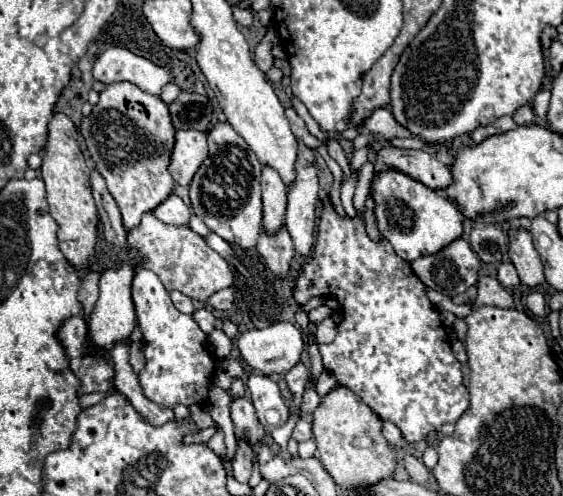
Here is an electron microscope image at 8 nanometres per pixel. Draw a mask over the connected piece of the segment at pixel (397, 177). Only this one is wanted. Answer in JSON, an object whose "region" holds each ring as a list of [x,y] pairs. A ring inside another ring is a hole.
{"region":[[[397,170],[377,174],[371,190],[375,198],[377,228],[381,236],[391,242],[395,254],[403,260],[413,262],[417,258],[437,254],[463,236],[463,216],[455,208],[455,204],[445,198],[443,192],[431,190]]]}

